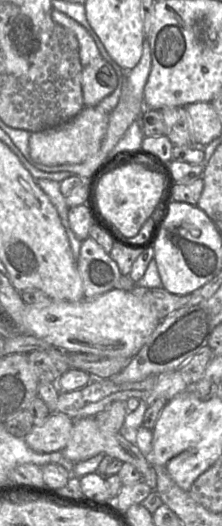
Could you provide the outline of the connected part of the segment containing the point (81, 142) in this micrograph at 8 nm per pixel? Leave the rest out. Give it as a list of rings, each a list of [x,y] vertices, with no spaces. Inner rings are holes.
[[[85,106],[70,122],[57,128],[33,132],[29,138],[29,157],[35,164],[58,166],[78,164],[95,155],[106,136],[110,113]]]

